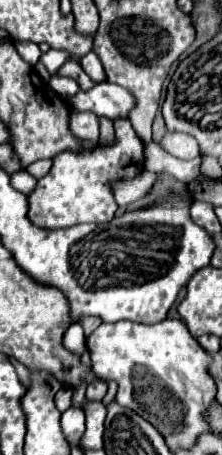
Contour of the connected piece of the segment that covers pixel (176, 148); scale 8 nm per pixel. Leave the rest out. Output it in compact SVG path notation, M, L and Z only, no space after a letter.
M173 132L173 134L165 134L159 142L159 146L163 150L167 150L169 154L178 154L180 159L193 159L199 155L199 145L195 142L193 136L183 134L183 132Z

